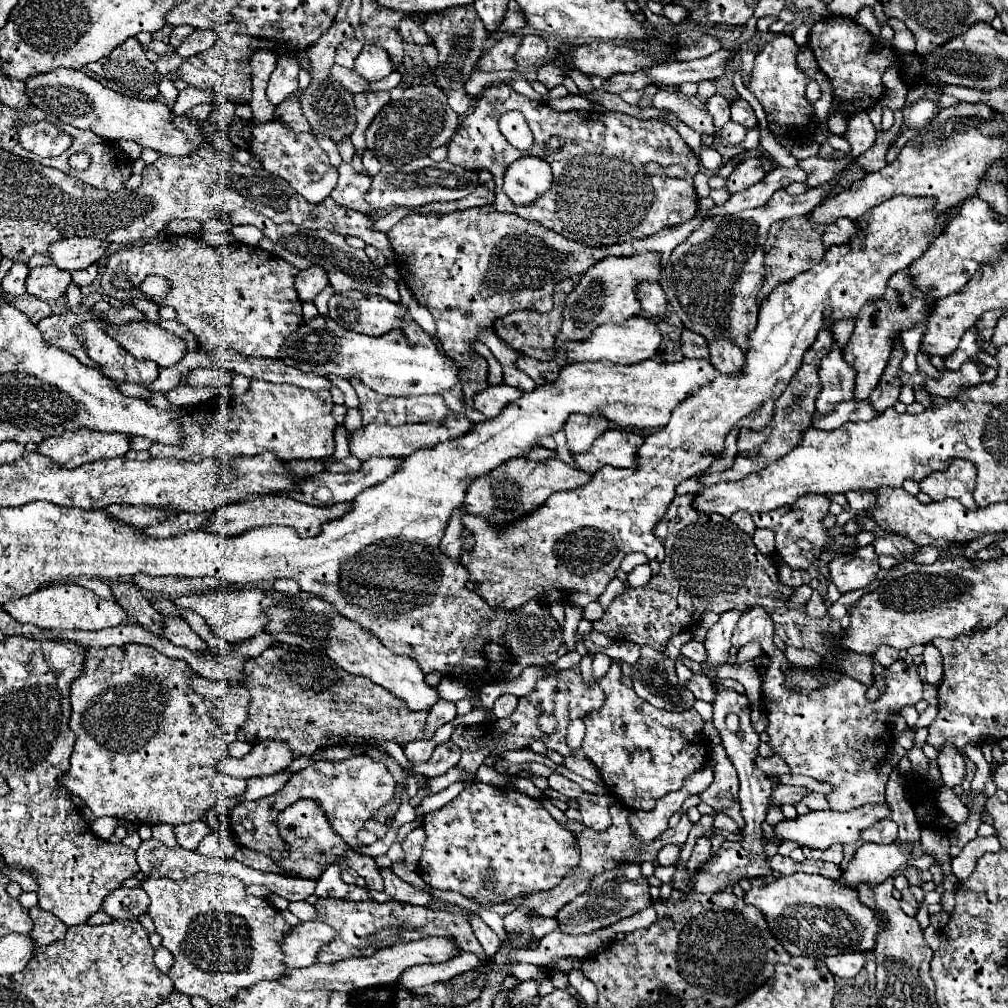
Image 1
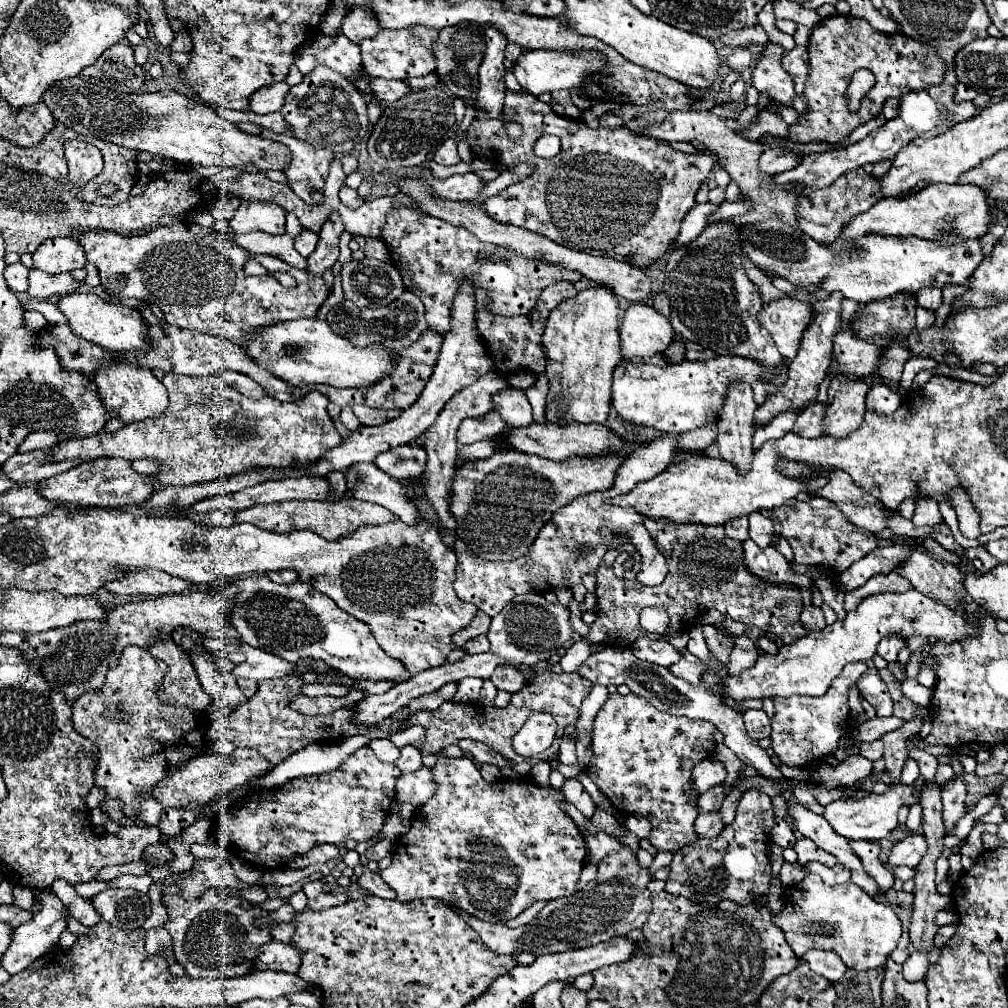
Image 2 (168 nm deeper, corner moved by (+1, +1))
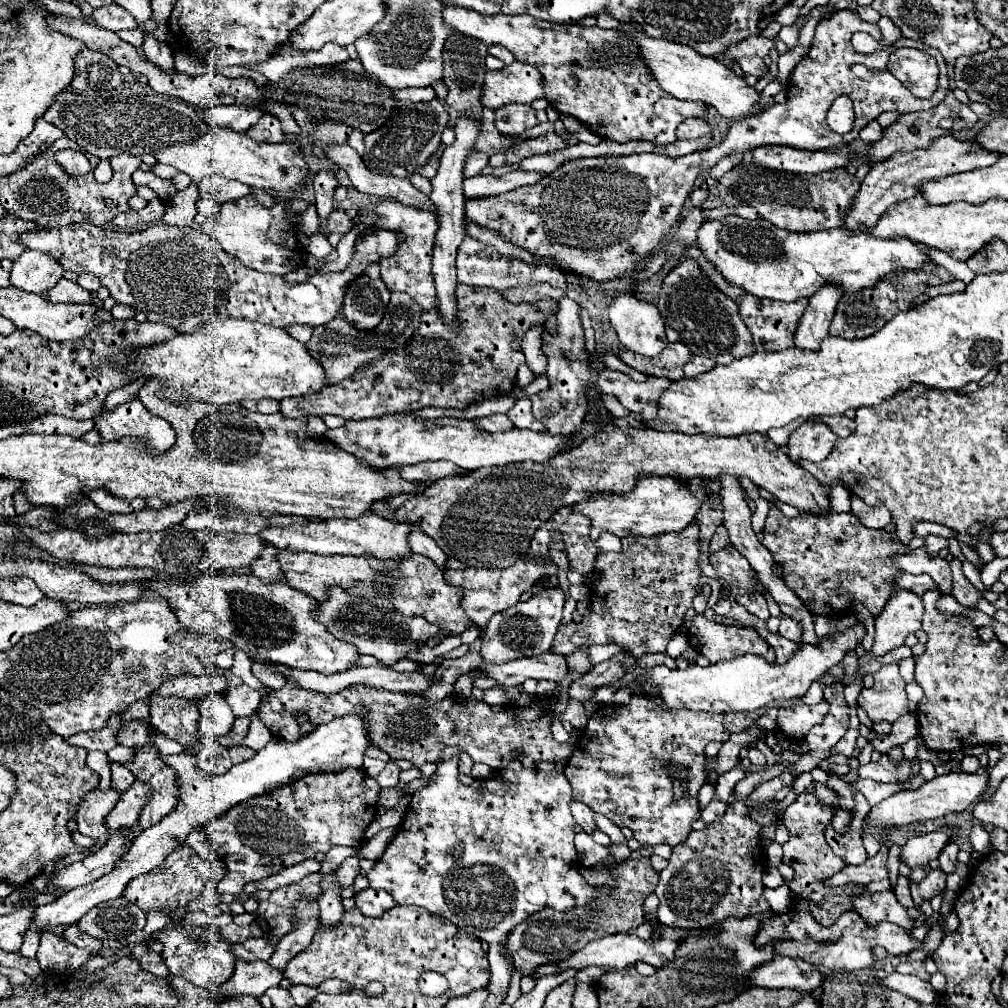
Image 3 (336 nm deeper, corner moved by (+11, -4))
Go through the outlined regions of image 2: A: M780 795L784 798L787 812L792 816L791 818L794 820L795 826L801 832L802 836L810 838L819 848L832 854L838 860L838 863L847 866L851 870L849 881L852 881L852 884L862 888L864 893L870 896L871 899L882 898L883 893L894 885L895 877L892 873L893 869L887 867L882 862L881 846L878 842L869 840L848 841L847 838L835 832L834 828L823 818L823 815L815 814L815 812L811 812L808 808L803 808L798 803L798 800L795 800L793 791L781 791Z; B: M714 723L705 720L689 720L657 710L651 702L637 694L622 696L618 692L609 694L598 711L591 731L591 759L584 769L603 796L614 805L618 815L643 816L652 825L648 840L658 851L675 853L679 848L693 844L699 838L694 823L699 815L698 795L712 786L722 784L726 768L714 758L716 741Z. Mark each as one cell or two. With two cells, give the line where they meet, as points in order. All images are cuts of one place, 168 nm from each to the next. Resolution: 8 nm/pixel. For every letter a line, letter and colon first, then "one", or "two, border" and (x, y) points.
A: two, border (849, 841), (851, 850), (862, 864), (863, 869), (881, 889), (882, 893)
B: two, border (712, 757), (704, 758), (692, 769), (691, 780), (698, 794)

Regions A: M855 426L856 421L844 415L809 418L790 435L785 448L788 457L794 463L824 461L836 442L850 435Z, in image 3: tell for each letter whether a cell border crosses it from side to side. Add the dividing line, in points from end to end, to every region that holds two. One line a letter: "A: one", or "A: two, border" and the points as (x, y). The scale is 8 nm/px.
A: two, border (820, 418), (830, 428), (840, 438)

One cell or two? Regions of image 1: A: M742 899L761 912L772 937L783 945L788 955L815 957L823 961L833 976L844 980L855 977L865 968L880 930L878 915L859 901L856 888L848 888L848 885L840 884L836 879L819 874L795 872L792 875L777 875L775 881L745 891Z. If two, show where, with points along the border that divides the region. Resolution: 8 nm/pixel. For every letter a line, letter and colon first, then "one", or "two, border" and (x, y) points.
A: two, border (869, 954), (866, 951), (845, 952), (826, 956), (823, 960)

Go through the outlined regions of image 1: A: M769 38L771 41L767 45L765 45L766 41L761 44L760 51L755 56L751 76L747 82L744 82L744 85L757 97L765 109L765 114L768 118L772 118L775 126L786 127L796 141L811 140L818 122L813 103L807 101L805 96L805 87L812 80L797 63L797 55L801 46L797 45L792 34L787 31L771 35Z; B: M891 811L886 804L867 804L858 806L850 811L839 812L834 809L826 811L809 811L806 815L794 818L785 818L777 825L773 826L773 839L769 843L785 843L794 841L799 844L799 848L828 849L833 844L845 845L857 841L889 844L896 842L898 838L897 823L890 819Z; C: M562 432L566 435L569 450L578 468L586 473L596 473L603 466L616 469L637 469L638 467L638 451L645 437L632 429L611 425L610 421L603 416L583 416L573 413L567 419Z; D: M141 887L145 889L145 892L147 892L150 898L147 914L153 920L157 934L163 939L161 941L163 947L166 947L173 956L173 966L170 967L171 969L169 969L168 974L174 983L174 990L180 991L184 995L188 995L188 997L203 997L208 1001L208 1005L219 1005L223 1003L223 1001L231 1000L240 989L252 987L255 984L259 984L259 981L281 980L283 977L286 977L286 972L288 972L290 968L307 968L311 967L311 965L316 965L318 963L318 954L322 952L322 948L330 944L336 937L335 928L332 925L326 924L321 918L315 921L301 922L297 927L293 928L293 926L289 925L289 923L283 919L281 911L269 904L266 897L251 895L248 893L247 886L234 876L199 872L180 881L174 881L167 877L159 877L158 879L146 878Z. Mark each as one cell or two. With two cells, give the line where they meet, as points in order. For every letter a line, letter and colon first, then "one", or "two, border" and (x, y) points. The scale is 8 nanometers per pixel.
A: one
B: two, border (889, 818), (881, 818), (865, 828), (859, 834), (860, 837)
C: two, border (611, 425), (585, 452), (572, 454)
D: two, border (294, 928), (281, 941), (281, 949), (284, 955), (283, 961), (289, 968)

